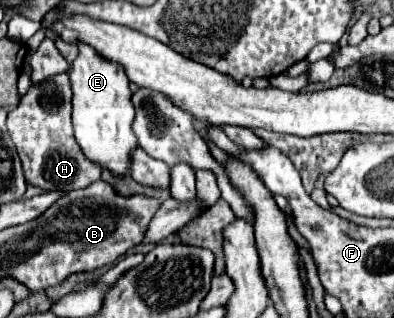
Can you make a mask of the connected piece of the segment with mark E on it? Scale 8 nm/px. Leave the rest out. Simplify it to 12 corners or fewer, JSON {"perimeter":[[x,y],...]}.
{"perimeter":[[90,44],[70,64],[84,154],[126,176],[134,106],[126,72]]}

